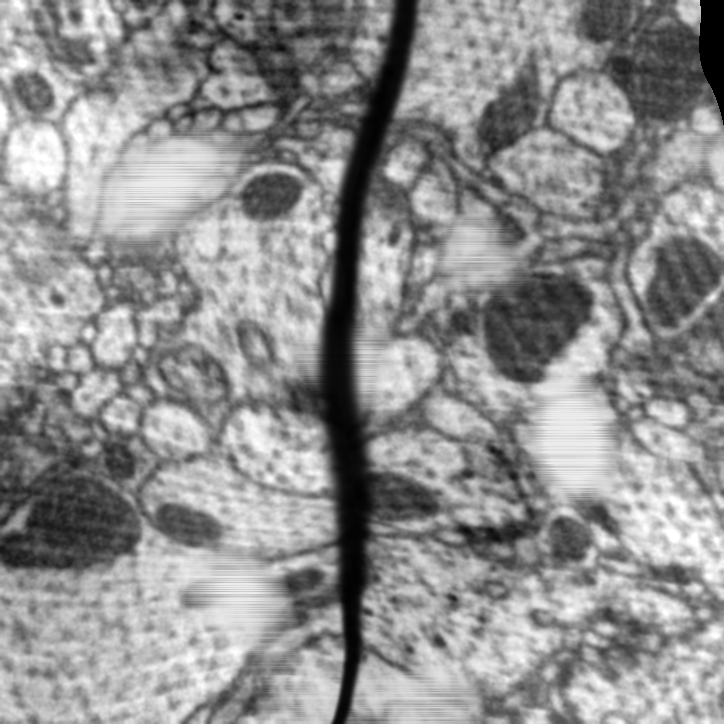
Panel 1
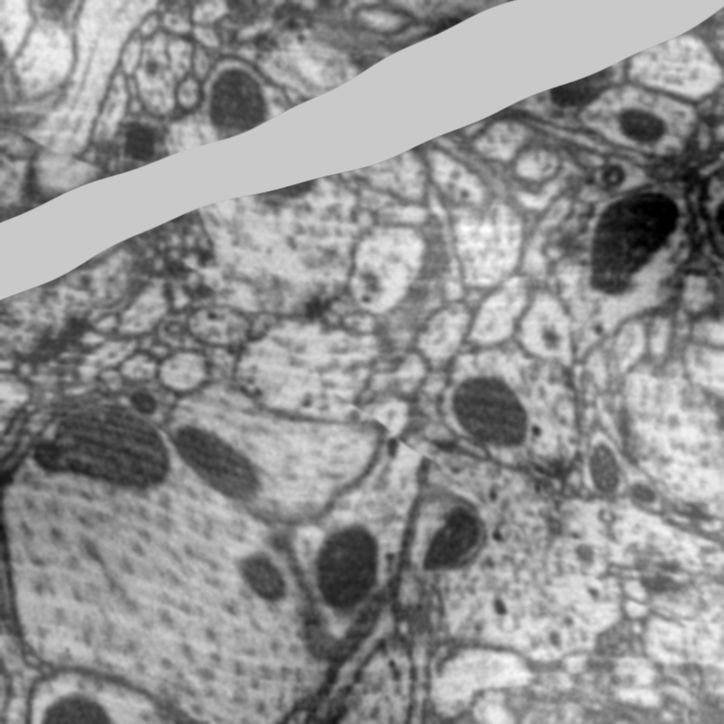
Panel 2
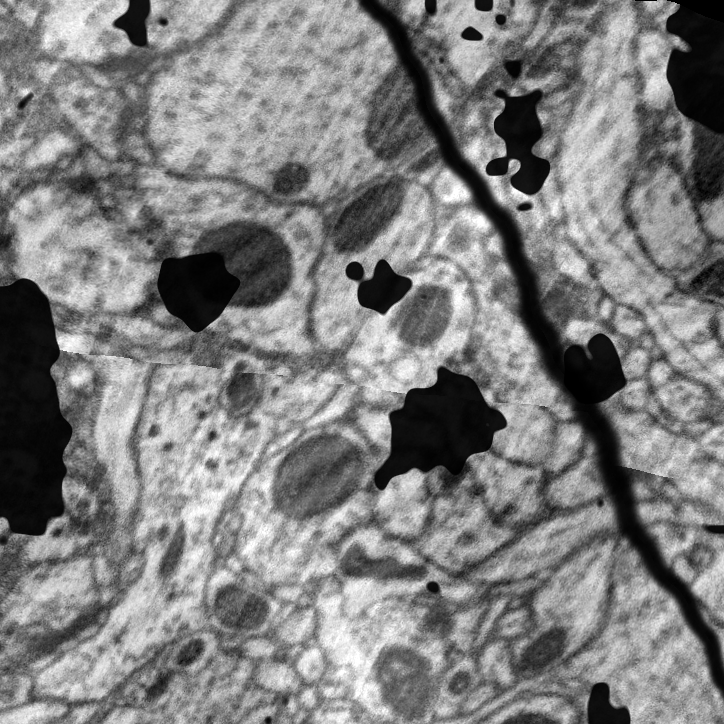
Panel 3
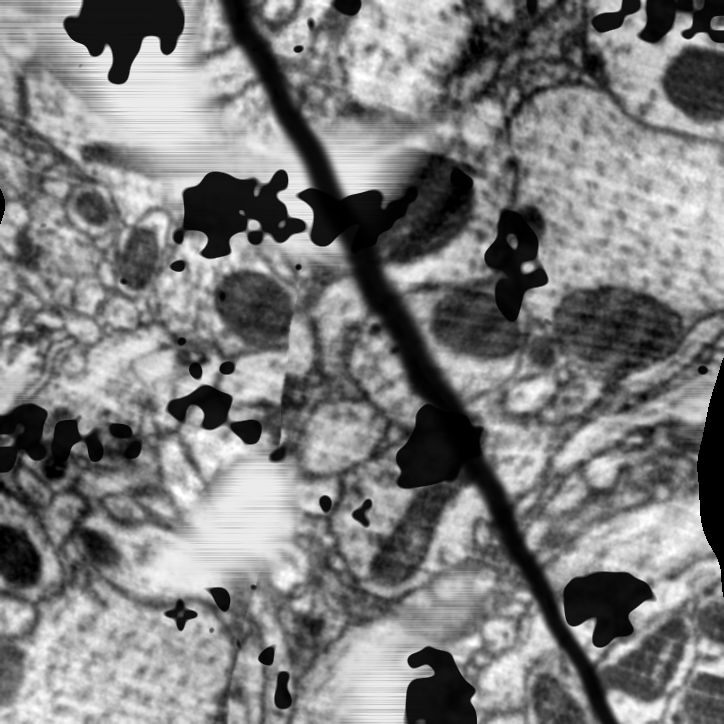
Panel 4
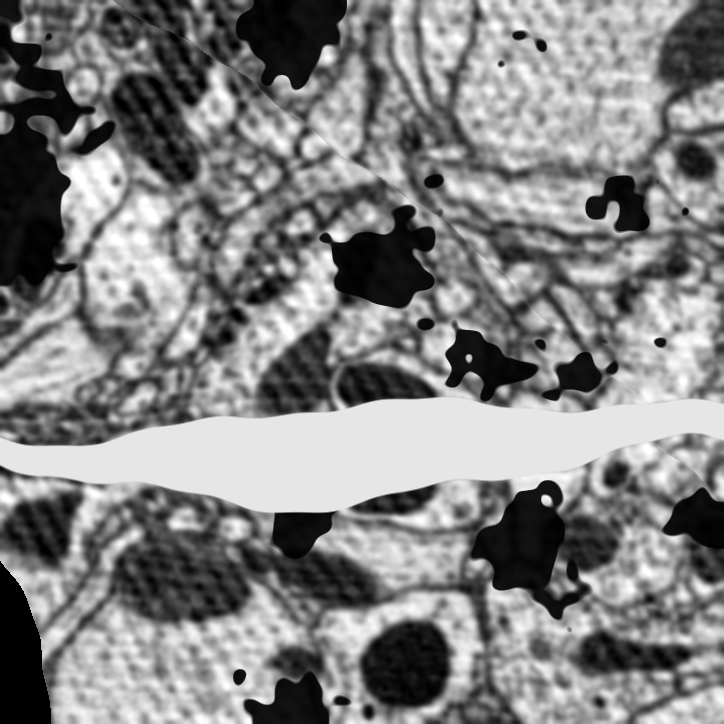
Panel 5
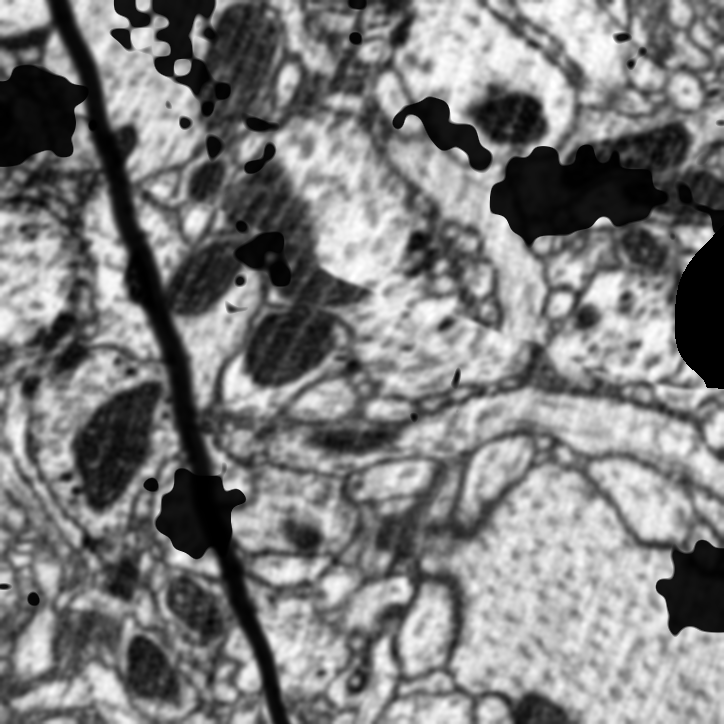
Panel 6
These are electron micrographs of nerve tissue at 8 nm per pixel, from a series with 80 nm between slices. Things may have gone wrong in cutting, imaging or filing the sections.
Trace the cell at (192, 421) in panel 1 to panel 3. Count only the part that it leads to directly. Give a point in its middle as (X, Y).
(455, 185)

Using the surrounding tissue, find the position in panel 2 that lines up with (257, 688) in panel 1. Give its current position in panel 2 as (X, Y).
(338, 709)

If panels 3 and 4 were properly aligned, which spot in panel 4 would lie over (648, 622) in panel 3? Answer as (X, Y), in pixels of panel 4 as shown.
(154, 651)

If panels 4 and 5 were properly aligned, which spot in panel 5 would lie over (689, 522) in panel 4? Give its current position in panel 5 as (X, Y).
(52, 371)

